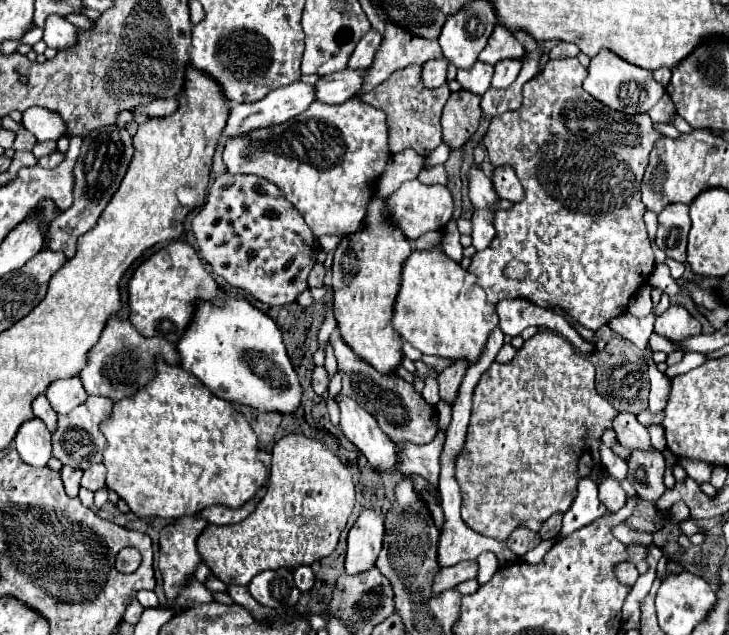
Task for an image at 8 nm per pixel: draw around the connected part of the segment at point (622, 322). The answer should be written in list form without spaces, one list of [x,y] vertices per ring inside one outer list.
[[[625,311],[617,319],[613,319],[609,323],[609,327],[615,333],[619,333],[623,339],[627,339],[633,345],[637,345],[643,351],[643,359],[649,361],[649,355],[645,353],[645,349],[649,347],[649,337],[653,333],[653,321],[655,321],[655,315],[653,313],[649,317],[645,317],[645,319],[637,319],[637,317],[633,317],[631,313]]]

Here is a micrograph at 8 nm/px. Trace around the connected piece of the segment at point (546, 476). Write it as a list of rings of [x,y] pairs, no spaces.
[[[539,331],[537,335],[533,335],[531,339],[525,341],[525,345],[517,351],[515,359],[507,365],[501,363],[493,363],[479,379],[475,391],[473,391],[473,409],[471,409],[471,423],[469,423],[469,431],[467,431],[467,441],[463,447],[463,453],[457,457],[457,481],[461,485],[461,493],[463,493],[463,507],[461,507],[461,519],[465,519],[465,523],[469,523],[469,527],[473,527],[473,531],[481,531],[481,535],[497,539],[497,541],[505,541],[513,529],[517,527],[527,527],[535,533],[539,533],[541,525],[553,515],[553,513],[565,513],[575,495],[577,495],[577,483],[585,477],[593,479],[595,483],[599,483],[599,473],[603,471],[601,465],[601,457],[599,457],[599,441],[605,429],[613,427],[613,417],[617,415],[617,409],[605,401],[597,391],[595,391],[595,367],[593,363],[583,357],[579,351],[575,351],[575,347],[561,335],[553,333],[553,331]]]

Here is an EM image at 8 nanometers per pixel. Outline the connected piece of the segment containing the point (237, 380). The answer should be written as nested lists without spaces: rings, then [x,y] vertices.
[[[223,293],[223,297],[225,307],[197,303],[193,327],[177,343],[181,367],[193,373],[213,395],[229,403],[247,405],[263,413],[295,413],[303,389],[275,321],[237,295]]]

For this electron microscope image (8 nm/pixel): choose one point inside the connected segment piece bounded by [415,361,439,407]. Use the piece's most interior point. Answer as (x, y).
(431, 394)

